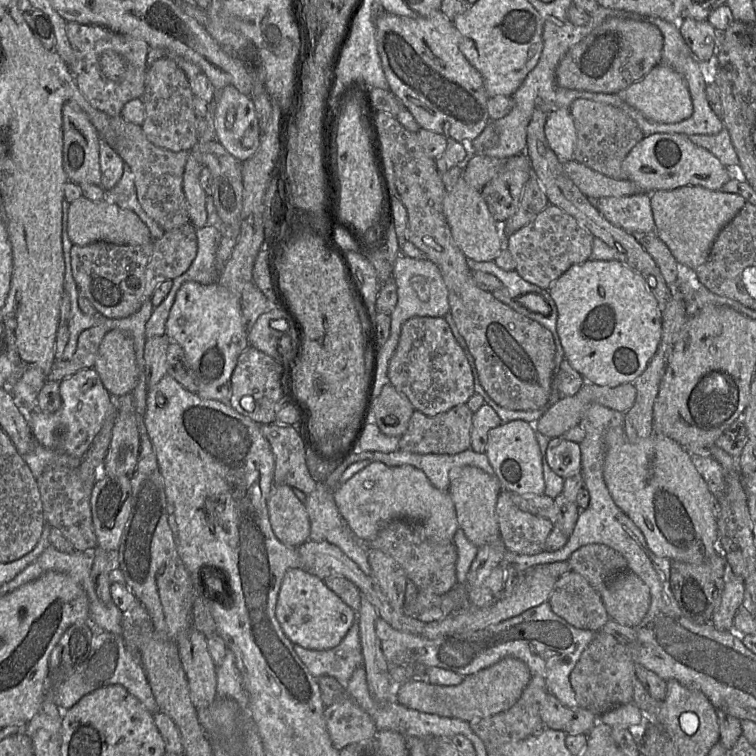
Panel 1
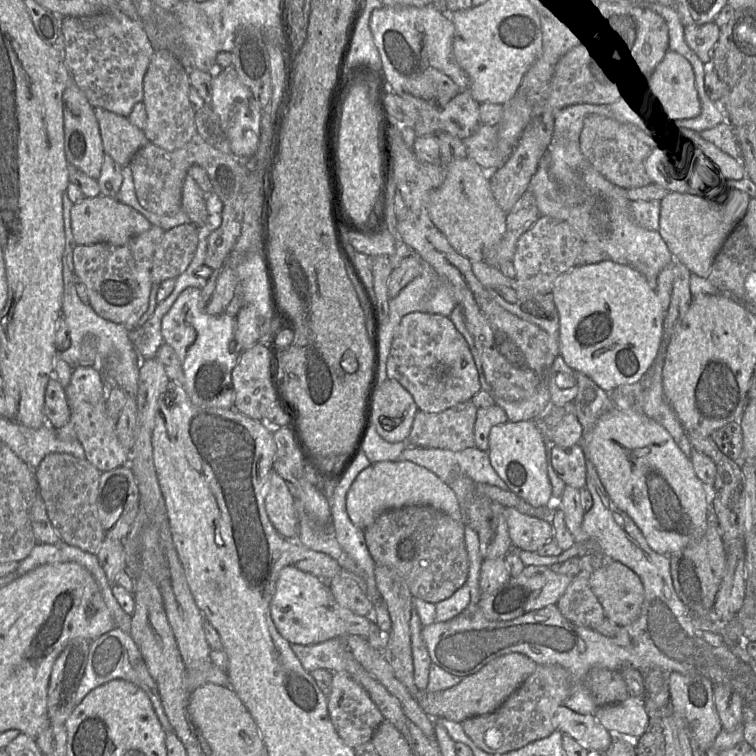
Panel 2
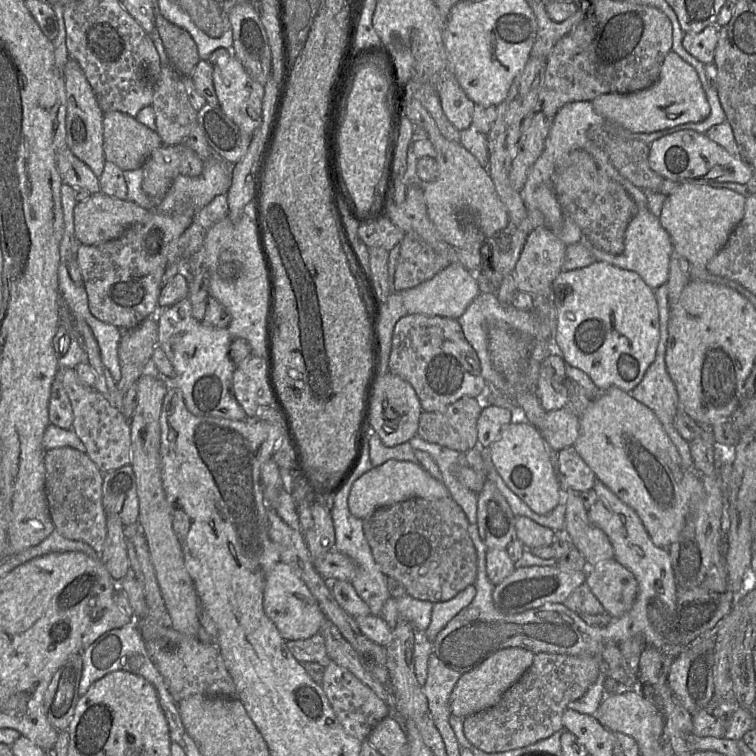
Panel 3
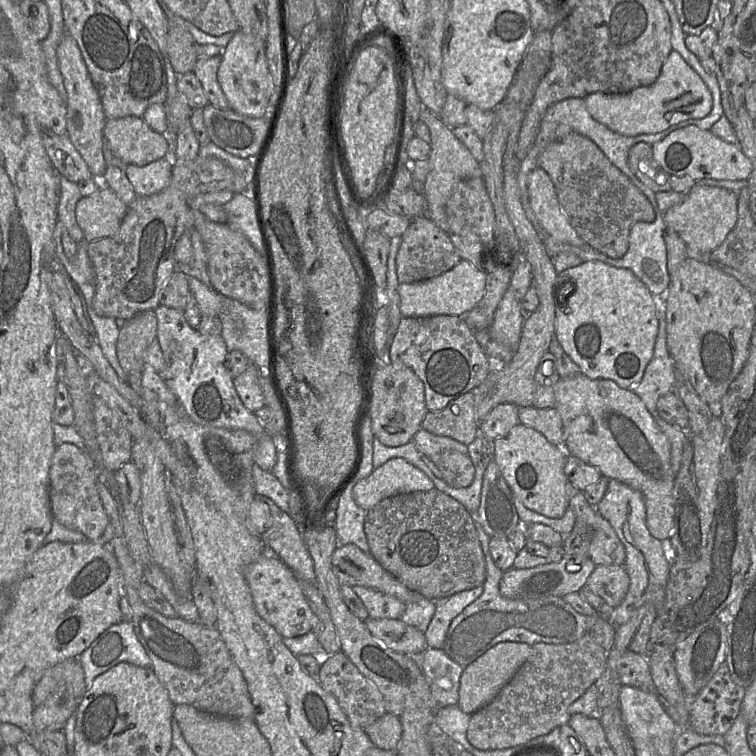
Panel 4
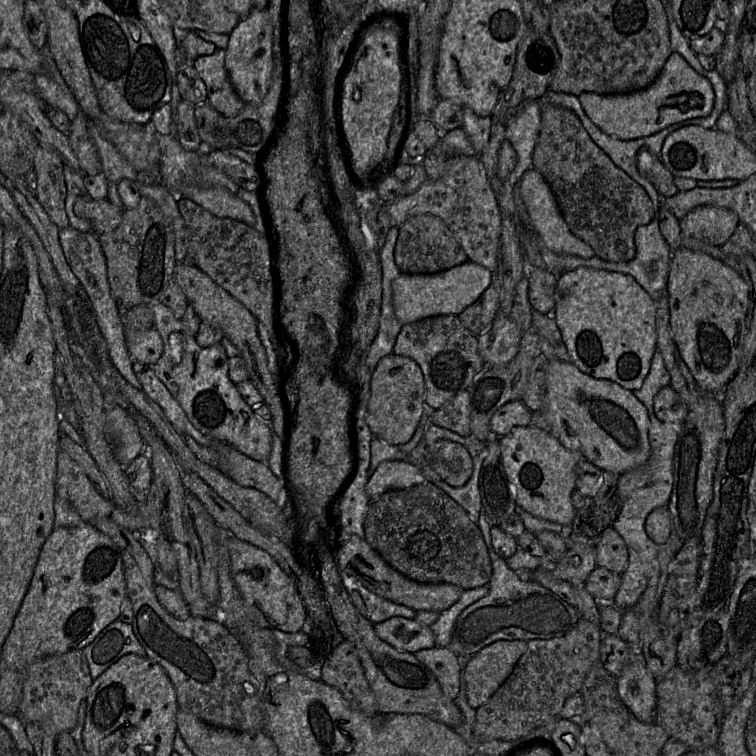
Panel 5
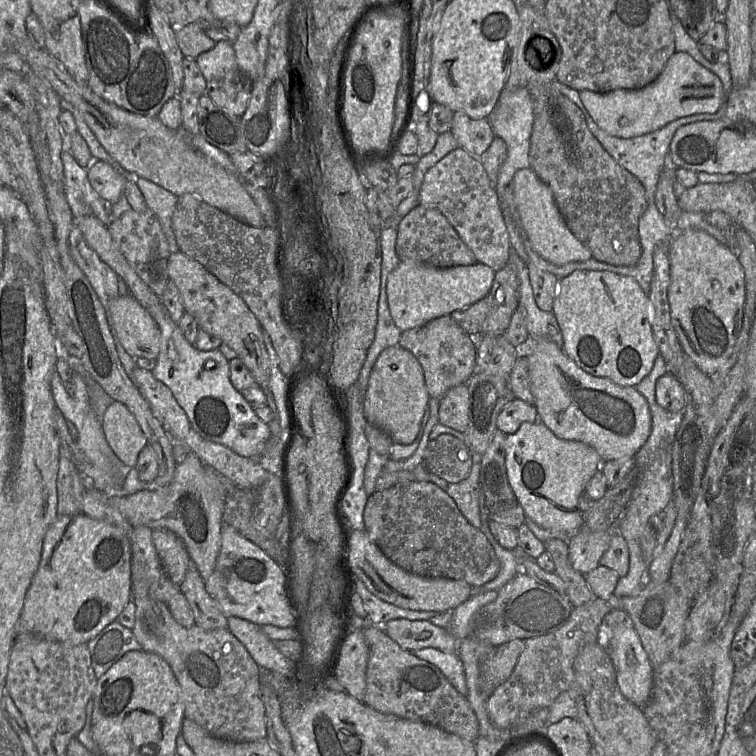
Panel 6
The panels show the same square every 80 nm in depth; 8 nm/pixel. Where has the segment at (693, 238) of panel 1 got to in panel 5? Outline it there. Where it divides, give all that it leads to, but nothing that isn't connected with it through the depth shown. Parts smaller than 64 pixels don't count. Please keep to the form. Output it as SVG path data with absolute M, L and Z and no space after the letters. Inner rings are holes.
M700 206L680 219L683 236L694 237L714 246L723 245L739 224L737 214L727 208Z

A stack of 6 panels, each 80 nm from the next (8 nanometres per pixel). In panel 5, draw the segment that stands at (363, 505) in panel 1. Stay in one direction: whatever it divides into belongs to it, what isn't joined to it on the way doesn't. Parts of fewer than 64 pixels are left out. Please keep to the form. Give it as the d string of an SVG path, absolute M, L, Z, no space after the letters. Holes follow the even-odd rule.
M387 460L381 462L369 478L365 492L371 498L392 489L409 488L425 481L420 467L403 460Z

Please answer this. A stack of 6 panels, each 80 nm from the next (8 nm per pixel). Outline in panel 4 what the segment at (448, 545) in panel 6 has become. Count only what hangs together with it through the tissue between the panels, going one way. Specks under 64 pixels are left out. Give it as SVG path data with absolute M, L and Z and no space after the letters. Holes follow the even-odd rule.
M437 488L381 500L368 510L364 530L374 559L427 599L483 586L486 580L485 557L473 517L460 502Z

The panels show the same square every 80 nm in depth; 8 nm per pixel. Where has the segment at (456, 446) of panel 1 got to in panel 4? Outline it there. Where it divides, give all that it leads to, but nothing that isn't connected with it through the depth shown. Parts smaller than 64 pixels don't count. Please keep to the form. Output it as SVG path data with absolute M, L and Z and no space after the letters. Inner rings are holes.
M468 391L450 401L443 409L428 411L421 428L469 445L478 435L474 394Z

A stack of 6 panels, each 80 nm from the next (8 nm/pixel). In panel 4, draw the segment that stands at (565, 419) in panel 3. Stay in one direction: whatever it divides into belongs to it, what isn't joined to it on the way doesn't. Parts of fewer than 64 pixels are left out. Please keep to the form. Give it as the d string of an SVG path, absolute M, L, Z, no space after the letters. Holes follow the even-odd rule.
M533 406L519 407L522 424L540 432L552 444L563 444L563 425L555 407L540 409Z

